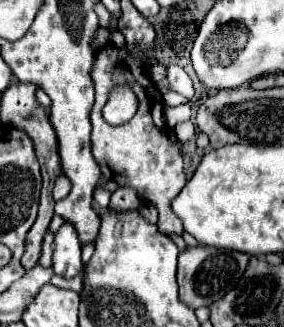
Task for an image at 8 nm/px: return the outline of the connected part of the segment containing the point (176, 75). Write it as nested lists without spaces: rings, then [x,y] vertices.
[[[167,66],[167,80],[169,80],[169,88],[173,92],[183,94],[187,98],[193,98],[193,94],[195,94],[193,82],[181,66]]]

